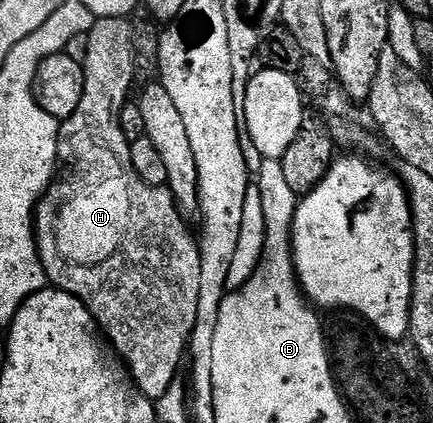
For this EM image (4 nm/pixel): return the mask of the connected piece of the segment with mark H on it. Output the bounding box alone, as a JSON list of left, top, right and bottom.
[35,18,201,401]

